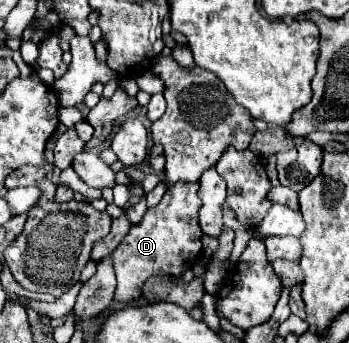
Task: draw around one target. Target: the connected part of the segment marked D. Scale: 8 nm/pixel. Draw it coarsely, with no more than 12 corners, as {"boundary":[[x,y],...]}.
{"boundary":[[197,182],[167,188],[109,256],[115,302],[201,256]]}

